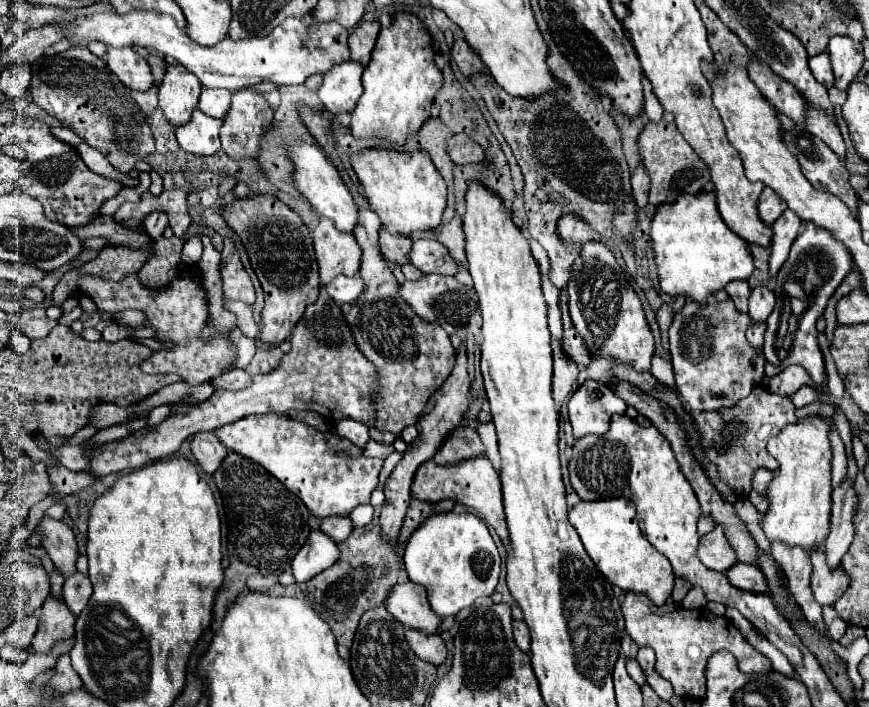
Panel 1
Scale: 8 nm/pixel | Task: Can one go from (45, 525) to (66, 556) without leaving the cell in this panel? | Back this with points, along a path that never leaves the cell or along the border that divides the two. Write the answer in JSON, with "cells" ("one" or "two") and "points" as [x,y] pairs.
{"cells":"one","points":[[64,535]]}

